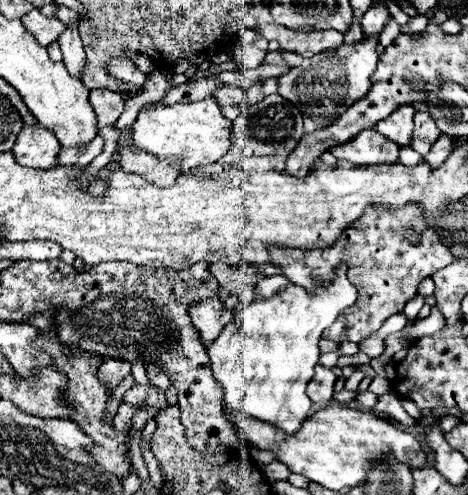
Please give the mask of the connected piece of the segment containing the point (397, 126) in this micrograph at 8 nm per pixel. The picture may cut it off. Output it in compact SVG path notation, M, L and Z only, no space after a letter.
M404 104L396 108L396 112L392 112L386 120L376 124L376 130L388 140L396 142L398 146L408 146L412 130L414 130L412 116L414 116L414 108L410 104Z

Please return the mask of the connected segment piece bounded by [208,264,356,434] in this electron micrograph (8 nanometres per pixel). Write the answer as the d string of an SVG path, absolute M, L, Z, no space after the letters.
M346 264L336 266L336 278L330 284L318 284L314 294L308 294L302 286L288 284L284 290L278 290L270 298L256 298L242 312L238 312L228 326L224 326L218 340L208 348L208 356L212 362L212 372L224 388L226 412L246 412L262 422L286 430L288 434L296 432L302 426L312 410L312 402L306 396L306 386L314 376L314 366L318 364L318 342L322 338L322 332L338 318L344 308L356 302L356 288L346 278L346 270Z

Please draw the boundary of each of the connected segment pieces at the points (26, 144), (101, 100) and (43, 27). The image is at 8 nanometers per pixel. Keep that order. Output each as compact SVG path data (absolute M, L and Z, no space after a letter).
M34 124L34 126L24 126L18 132L16 144L12 148L12 154L18 164L28 166L28 168L40 168L48 170L56 166L56 156L60 152L60 142L48 128Z
M96 88L90 92L90 104L98 116L98 128L114 124L124 110L124 94L110 88Z
M32 10L22 18L24 28L42 44L42 46L50 46L52 42L58 40L60 32L64 30L60 20L52 20L46 18L44 14L40 14L40 10Z

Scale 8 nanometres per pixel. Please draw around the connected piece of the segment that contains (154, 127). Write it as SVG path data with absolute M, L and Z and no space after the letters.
M214 98L188 102L188 104L174 104L174 106L144 106L132 124L132 142L136 148L156 156L156 158L178 158L180 170L190 172L198 166L212 164L224 156L230 148L230 130L232 122L220 114L220 106Z

